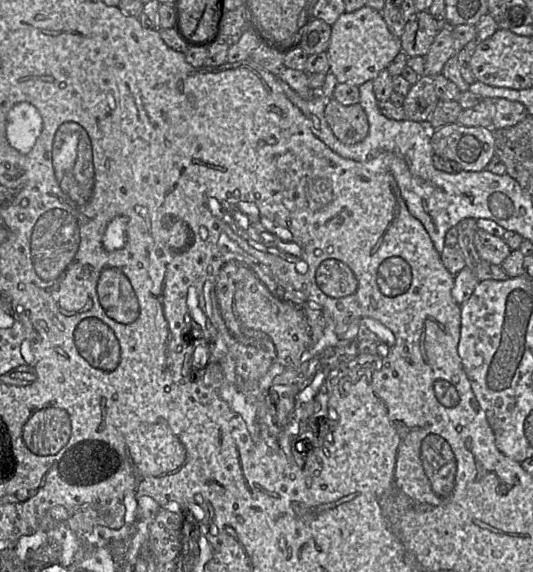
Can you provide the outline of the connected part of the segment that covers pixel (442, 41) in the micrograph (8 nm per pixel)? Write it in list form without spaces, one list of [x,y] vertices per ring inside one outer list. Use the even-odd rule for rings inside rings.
[[[452,27],[440,29],[428,51],[424,56],[424,75],[435,77],[442,73],[445,63],[459,51]]]

